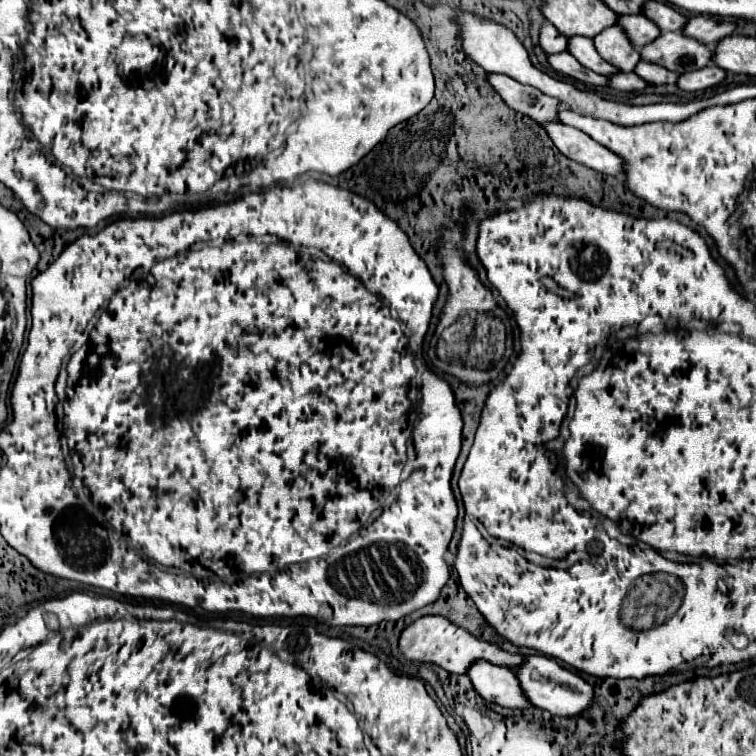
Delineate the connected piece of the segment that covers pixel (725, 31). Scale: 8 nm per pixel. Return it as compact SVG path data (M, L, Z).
M702 15L690 17L688 23L682 29L682 33L686 37L692 37L698 43L708 45L708 47L712 47L714 41L720 41L720 37L732 35L734 31L736 31L734 23L718 23L718 21L710 19L710 17L702 17Z

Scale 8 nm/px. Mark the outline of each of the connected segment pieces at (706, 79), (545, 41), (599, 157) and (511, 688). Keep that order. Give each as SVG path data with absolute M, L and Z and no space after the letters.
M708 65L704 69L688 71L678 77L678 87L684 91L700 91L718 85L726 77L724 69L716 69L714 65Z
M544 23L542 27L540 27L540 47L546 51L546 53L562 53L562 51L566 51L566 45L564 45L564 41L566 41L566 37L564 35L560 35L560 33L556 33L556 27L554 25L548 25L548 23Z
M546 121L542 123L558 151L598 173L606 175L620 175L622 173L622 161L616 157L610 149L604 149L600 143L592 141L586 133L564 125L560 121Z
M478 659L468 667L466 675L470 677L476 693L486 701L516 709L530 707L528 701L524 701L524 695L520 693L520 685L516 685L514 673L508 667Z

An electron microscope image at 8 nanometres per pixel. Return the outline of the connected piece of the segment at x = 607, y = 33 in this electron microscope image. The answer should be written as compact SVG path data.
M612 25L594 37L594 47L604 61L618 67L622 73L634 71L636 63L640 61L640 53L632 47L628 37L618 25Z

